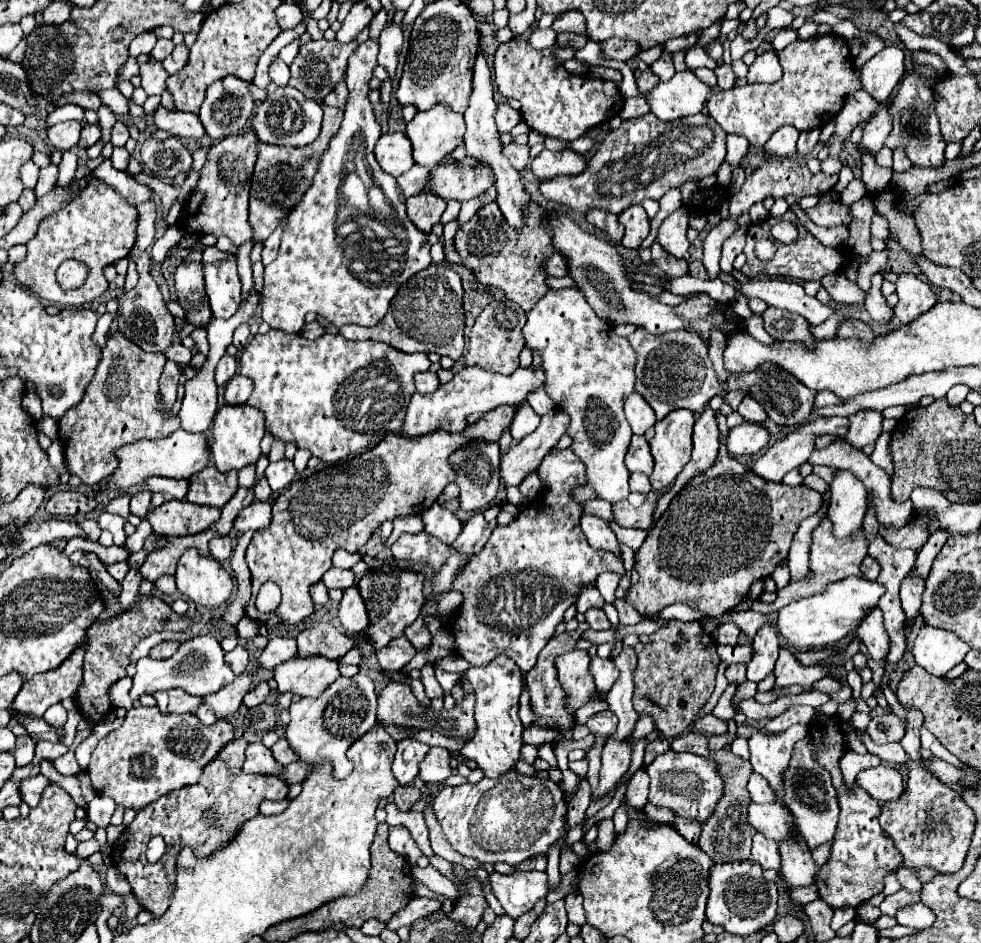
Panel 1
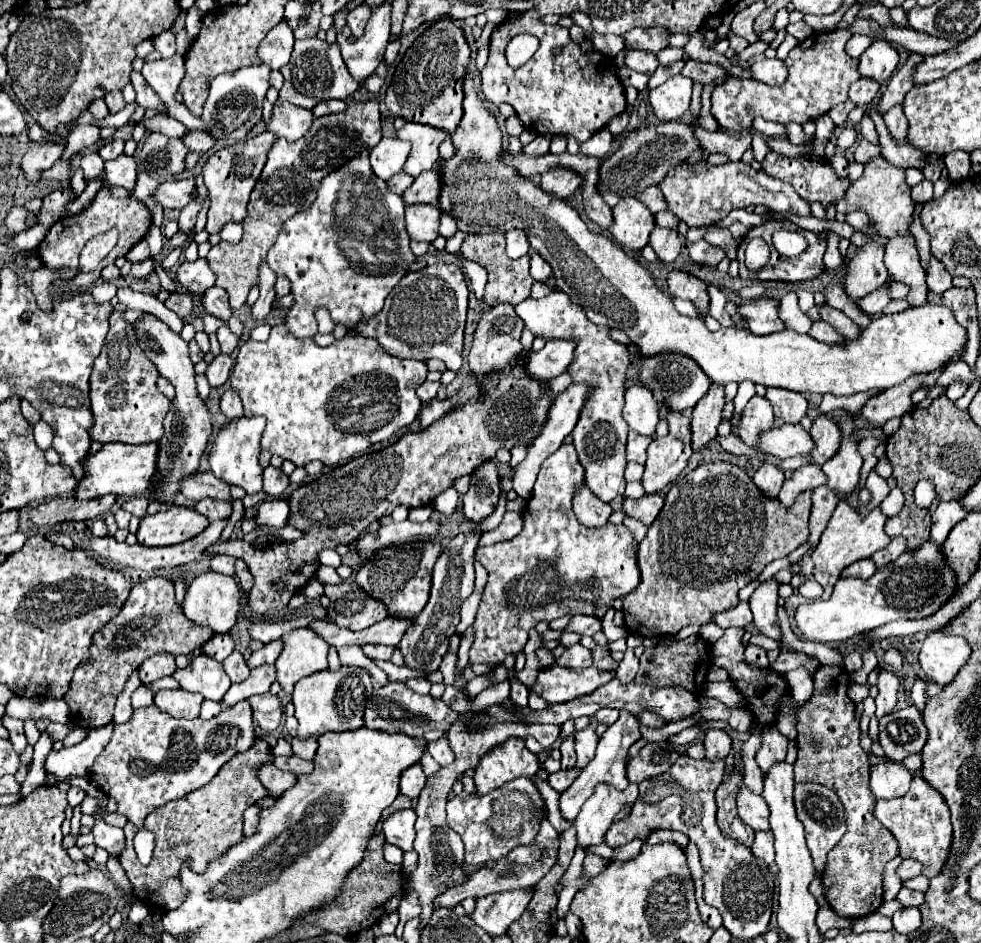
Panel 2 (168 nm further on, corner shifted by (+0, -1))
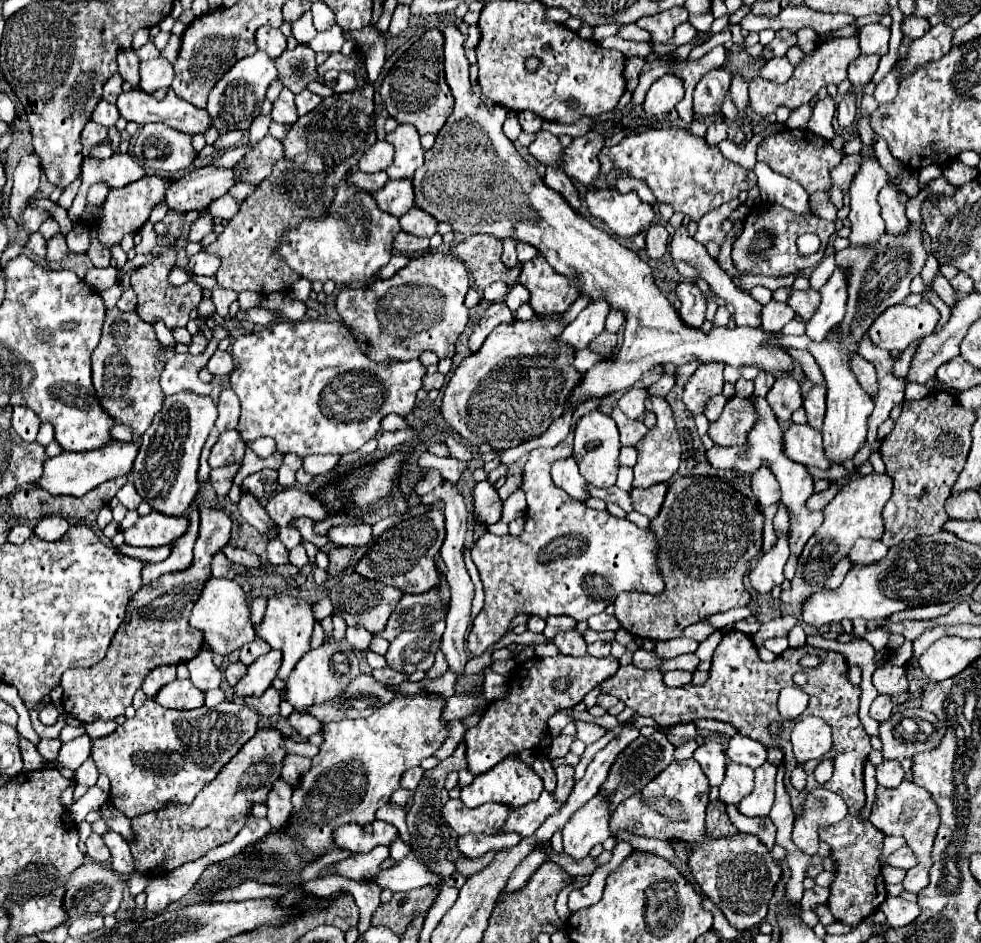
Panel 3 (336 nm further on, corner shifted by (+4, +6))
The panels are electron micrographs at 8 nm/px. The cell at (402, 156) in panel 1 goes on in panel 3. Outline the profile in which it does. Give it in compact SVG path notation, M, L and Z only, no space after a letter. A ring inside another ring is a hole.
M386 140L376 142L374 146L370 146L368 152L364 152L364 156L358 162L358 168L362 172L380 172L380 170L386 170L392 164L392 156L394 156L392 144L388 144Z

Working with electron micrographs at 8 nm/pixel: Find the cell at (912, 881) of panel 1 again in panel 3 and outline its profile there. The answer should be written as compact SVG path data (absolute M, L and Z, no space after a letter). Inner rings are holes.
M904 846L904 848L900 848L900 850L896 850L896 852L892 852L888 856L888 864L894 866L894 868L910 870L912 866L916 866L916 856L914 856L914 852L908 846Z

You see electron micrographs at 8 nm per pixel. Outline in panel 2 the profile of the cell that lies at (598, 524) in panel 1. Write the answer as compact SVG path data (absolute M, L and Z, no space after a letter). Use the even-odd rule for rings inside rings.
M586 485L574 495L574 515L584 527L604 527L612 513L608 503L602 503Z

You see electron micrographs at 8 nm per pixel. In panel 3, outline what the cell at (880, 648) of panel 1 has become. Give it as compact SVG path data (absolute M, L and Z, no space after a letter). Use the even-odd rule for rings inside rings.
M880 694L872 706L870 706L870 716L876 720L876 722L882 722L882 720L888 720L892 716L892 702L888 700L886 694Z

